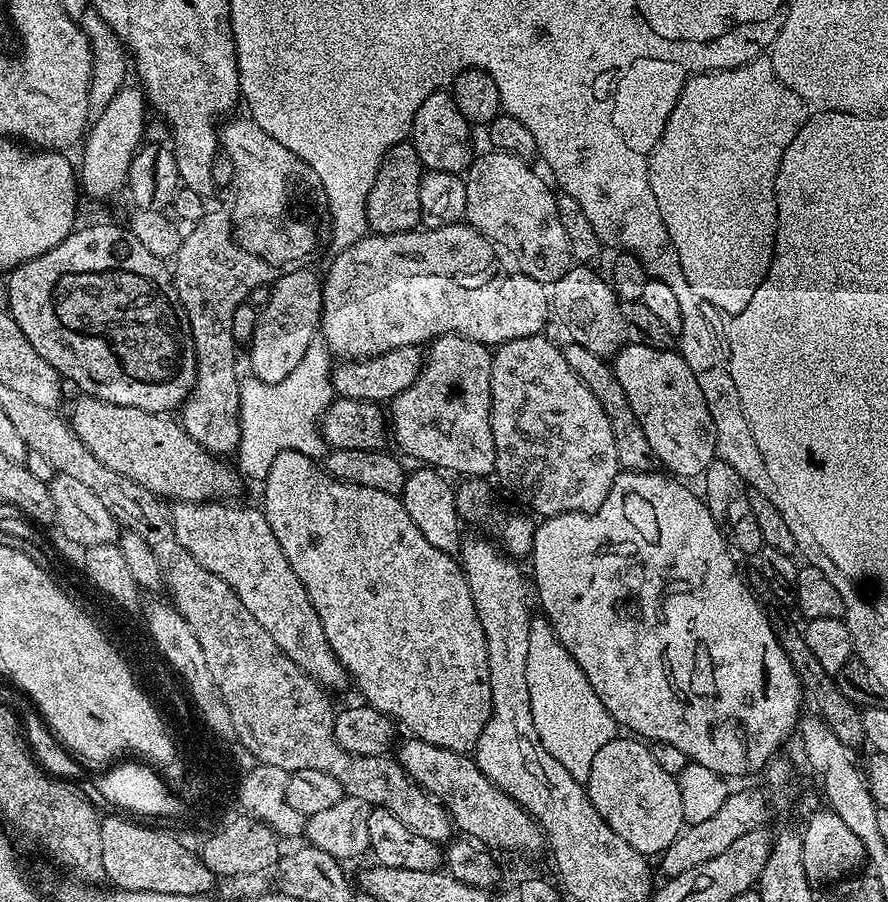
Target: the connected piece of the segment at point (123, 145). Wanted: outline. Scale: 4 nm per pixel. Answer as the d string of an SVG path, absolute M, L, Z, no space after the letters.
M120 112L120 116L100 114L95 124L82 144L84 161L78 164L78 184L85 197L108 200L125 191L130 164L145 143L146 126L140 123L140 116L132 116L132 112Z

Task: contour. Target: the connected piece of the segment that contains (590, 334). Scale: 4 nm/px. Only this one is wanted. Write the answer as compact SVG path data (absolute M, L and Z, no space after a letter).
M572 266L550 288L550 308L568 331L567 339L578 346L586 346L590 354L612 358L630 340L630 329L624 318L621 301L611 283L596 273L592 266Z

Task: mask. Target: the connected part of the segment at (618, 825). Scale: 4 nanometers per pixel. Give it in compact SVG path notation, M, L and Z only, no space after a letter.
M617 738L606 742L606 746L602 746L602 750L598 750L598 754L594 756L586 781L588 801L592 803L594 810L598 810L598 814L610 826L610 830L614 830L618 838L622 838L622 842L630 842L634 850L652 858L657 854L663 854L680 837L680 833L686 827L686 809L682 806L679 779L666 774L666 770L662 770L662 766L654 762L654 754L647 743L636 738L628 739L632 740Z

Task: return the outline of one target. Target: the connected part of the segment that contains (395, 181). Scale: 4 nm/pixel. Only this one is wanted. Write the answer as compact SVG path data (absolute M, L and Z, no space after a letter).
M410 143L395 144L384 155L380 163L379 174L375 184L367 196L367 222L375 235L392 235L395 232L415 231L422 222L420 184L423 180L424 168Z

